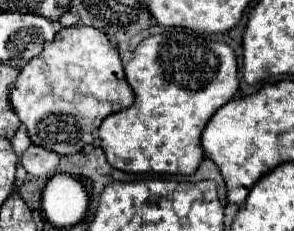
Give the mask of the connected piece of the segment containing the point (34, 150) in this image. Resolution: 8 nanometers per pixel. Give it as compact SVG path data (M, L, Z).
M31 144L21 156L21 164L31 176L53 176L59 166L59 154Z

